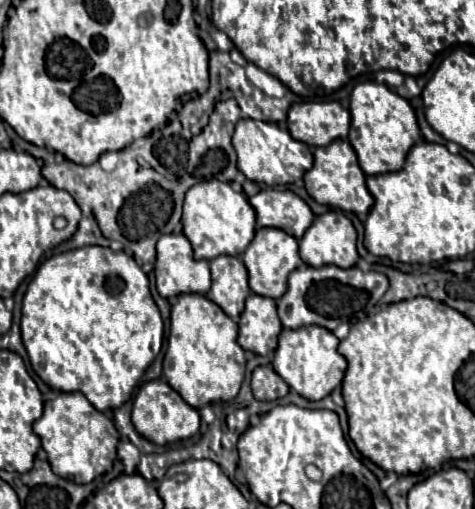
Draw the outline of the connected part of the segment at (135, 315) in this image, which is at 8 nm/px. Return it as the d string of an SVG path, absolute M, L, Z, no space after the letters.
M83 246L51 256L37 268L23 298L21 338L35 374L53 390L81 392L99 412L119 408L131 398L143 372L158 355L163 335L163 319L151 298L149 280L139 264L125 252Z

